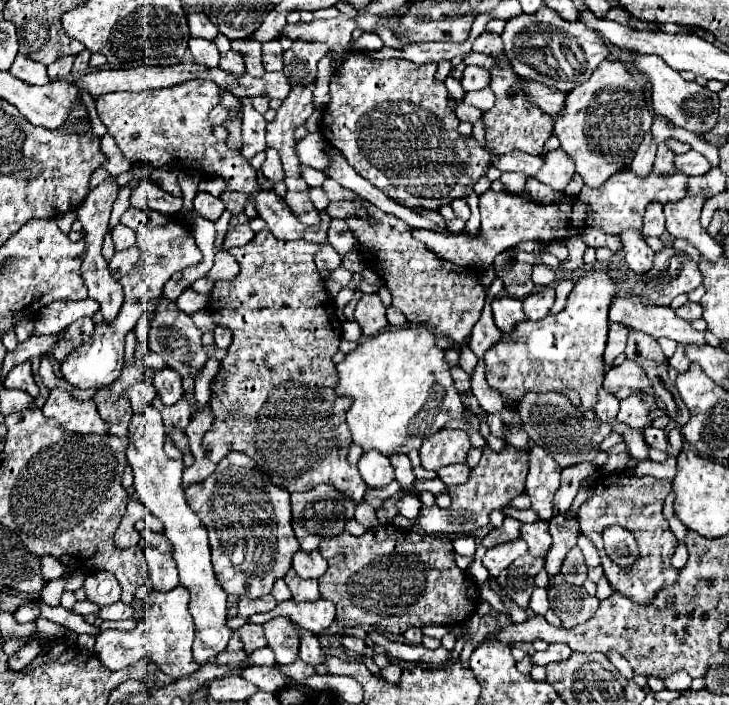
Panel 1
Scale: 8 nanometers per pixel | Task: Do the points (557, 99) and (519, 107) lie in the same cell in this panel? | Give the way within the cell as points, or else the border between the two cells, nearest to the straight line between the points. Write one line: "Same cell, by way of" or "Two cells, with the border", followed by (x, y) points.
Two cells, with the border (519, 87), (521, 92), (528, 97), (530, 103), (538, 105), (541, 110), (544, 110), (544, 113), (550, 114), (552, 117)

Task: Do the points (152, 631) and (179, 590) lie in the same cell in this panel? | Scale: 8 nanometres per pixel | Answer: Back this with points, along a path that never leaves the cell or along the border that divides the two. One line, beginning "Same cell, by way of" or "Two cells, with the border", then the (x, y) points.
Same cell, by way of (170, 612)

